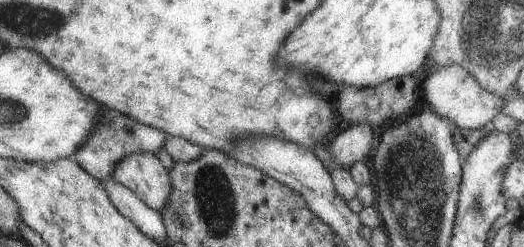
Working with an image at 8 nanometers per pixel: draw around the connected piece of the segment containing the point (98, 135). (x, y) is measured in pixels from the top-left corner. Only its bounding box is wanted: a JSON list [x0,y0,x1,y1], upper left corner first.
[72,106,167,181]

